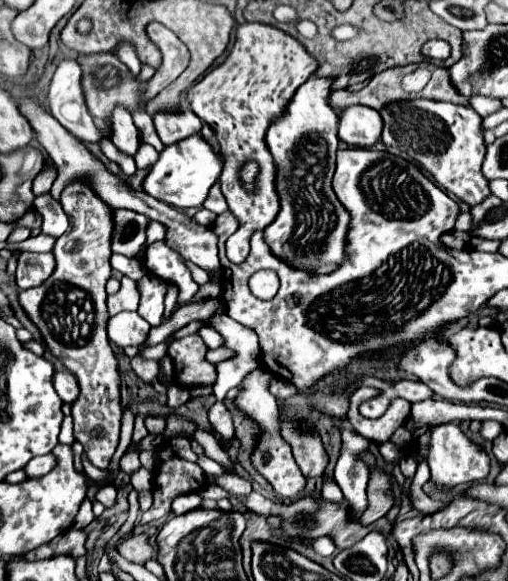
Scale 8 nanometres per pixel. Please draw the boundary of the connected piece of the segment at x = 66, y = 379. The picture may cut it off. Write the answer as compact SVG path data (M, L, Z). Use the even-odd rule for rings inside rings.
M64 370L64 372L56 372L54 376L54 388L58 392L58 396L66 402L66 404L74 404L74 400L78 398L80 386L78 380L72 376L72 372Z

